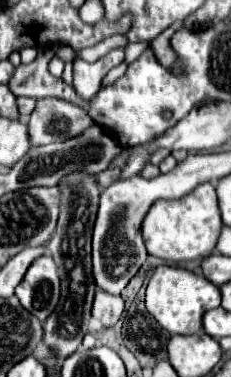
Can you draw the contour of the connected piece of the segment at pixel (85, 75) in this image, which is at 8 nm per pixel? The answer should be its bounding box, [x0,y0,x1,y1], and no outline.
[74,48,122,102]

